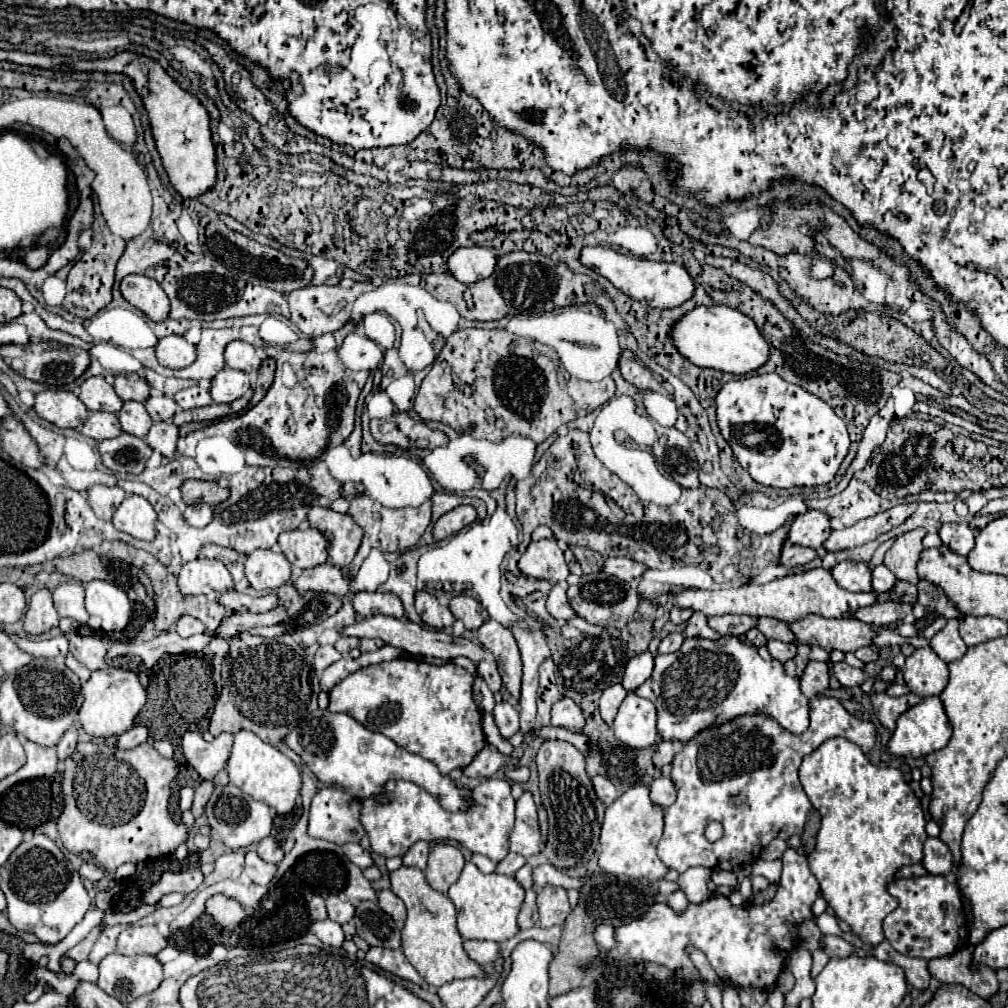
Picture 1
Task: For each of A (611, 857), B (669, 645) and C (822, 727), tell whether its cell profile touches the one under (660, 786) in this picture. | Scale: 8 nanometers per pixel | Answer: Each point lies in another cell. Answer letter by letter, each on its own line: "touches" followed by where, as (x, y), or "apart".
A: touches (653, 800)
B: apart
C: touches (676, 792)

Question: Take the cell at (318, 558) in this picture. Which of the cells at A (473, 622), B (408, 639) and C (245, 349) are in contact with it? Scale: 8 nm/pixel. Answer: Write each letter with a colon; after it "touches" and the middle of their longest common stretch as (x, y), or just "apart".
A: apart
B: apart
C: apart

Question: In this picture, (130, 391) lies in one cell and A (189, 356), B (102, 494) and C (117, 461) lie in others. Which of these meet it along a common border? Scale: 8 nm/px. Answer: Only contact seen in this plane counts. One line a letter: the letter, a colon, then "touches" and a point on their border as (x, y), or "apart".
A: apart
B: apart
C: apart

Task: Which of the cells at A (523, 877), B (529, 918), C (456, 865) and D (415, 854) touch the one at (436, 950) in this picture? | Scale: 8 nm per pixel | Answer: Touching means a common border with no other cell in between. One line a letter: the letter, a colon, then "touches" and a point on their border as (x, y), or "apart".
A: apart
B: apart
C: touches (431, 886)
D: touches (413, 867)

